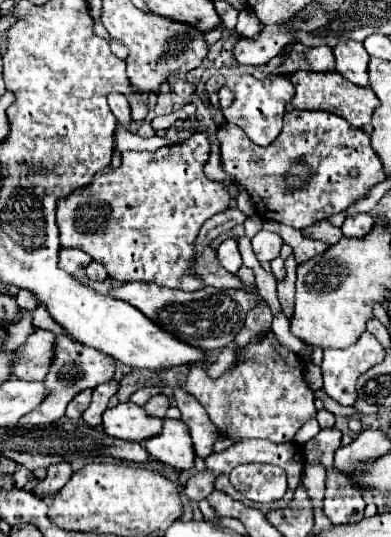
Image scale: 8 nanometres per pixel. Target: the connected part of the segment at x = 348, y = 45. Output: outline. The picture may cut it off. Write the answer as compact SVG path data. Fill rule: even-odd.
M340 42L334 48L334 58L336 58L336 70L346 80L362 88L370 86L368 82L368 58L370 56L364 50L362 42Z

